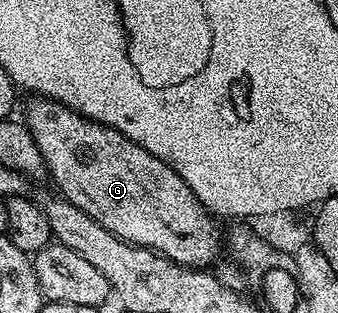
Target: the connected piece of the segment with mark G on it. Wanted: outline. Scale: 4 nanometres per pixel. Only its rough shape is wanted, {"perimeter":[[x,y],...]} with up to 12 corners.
{"perimeter":[[34,98],[24,123],[61,199],[185,268],[219,221],[120,130]]}

